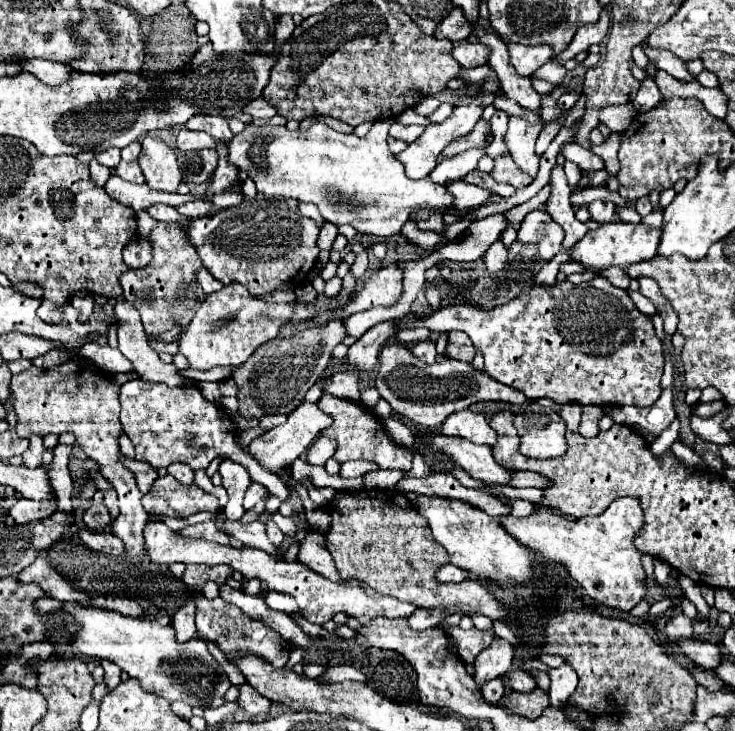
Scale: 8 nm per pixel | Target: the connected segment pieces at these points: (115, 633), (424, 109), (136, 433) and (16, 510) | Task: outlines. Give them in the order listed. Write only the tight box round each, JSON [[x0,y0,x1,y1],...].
[[64,603,232,709],[414,95,441,116],[120,379,288,501],[10,499,56,523]]

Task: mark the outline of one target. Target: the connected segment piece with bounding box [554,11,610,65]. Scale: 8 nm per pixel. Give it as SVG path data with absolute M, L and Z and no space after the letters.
M602 11L600 19L592 25L584 25L576 31L574 41L568 45L568 49L562 51L562 57L556 57L554 63L564 65L568 59L574 59L580 51L586 51L592 43L600 43L610 31L610 15L606 11Z

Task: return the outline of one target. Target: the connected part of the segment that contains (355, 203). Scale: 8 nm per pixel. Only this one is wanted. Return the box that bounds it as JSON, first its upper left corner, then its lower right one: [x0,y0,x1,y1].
[226,119,452,237]

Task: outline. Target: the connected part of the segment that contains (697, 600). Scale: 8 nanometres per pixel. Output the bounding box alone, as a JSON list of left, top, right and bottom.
[678,575,710,617]

